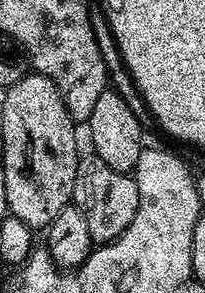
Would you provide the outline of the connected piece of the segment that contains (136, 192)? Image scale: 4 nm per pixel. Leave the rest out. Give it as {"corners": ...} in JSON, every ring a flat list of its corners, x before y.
{"corners":[[93,154,83,155,76,166,76,182,74,183,74,199,72,203,84,214,84,223,88,226,88,234,95,246,110,244,136,218,136,210,140,202,140,190,136,186,133,175,128,172,112,170]]}

